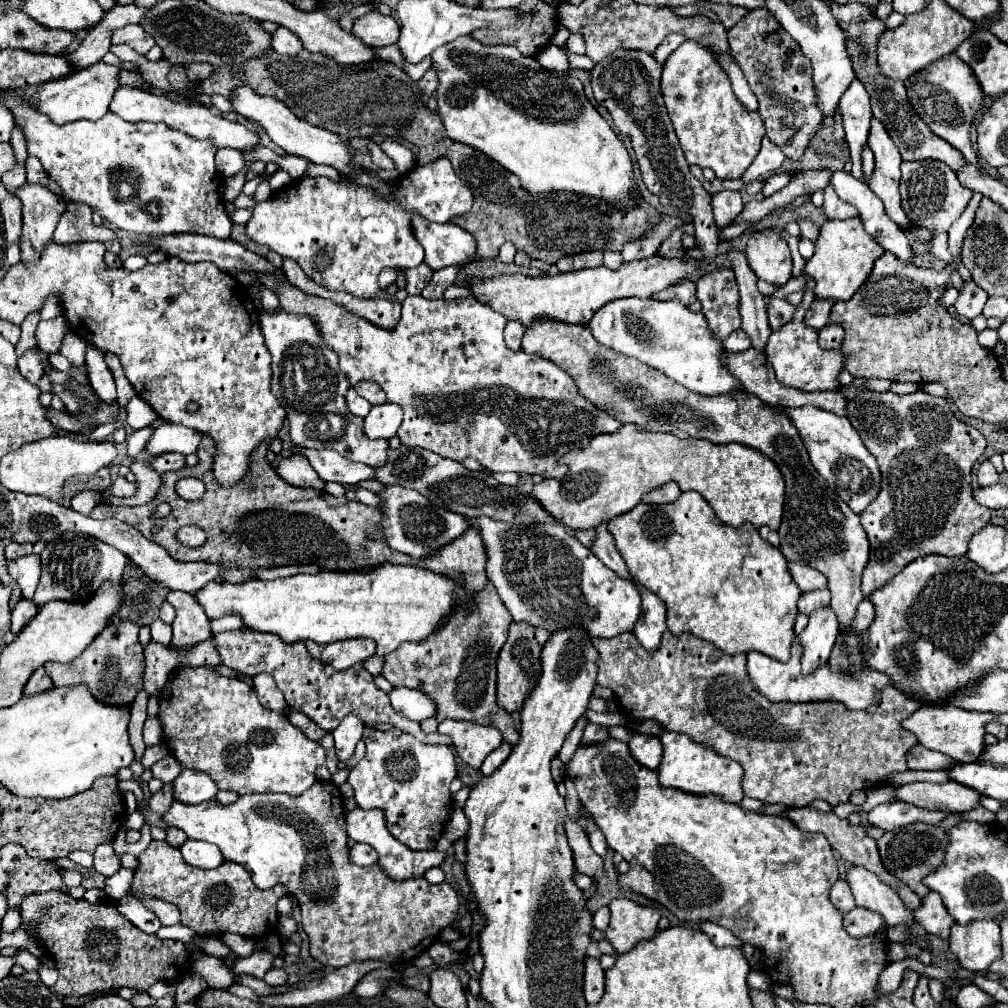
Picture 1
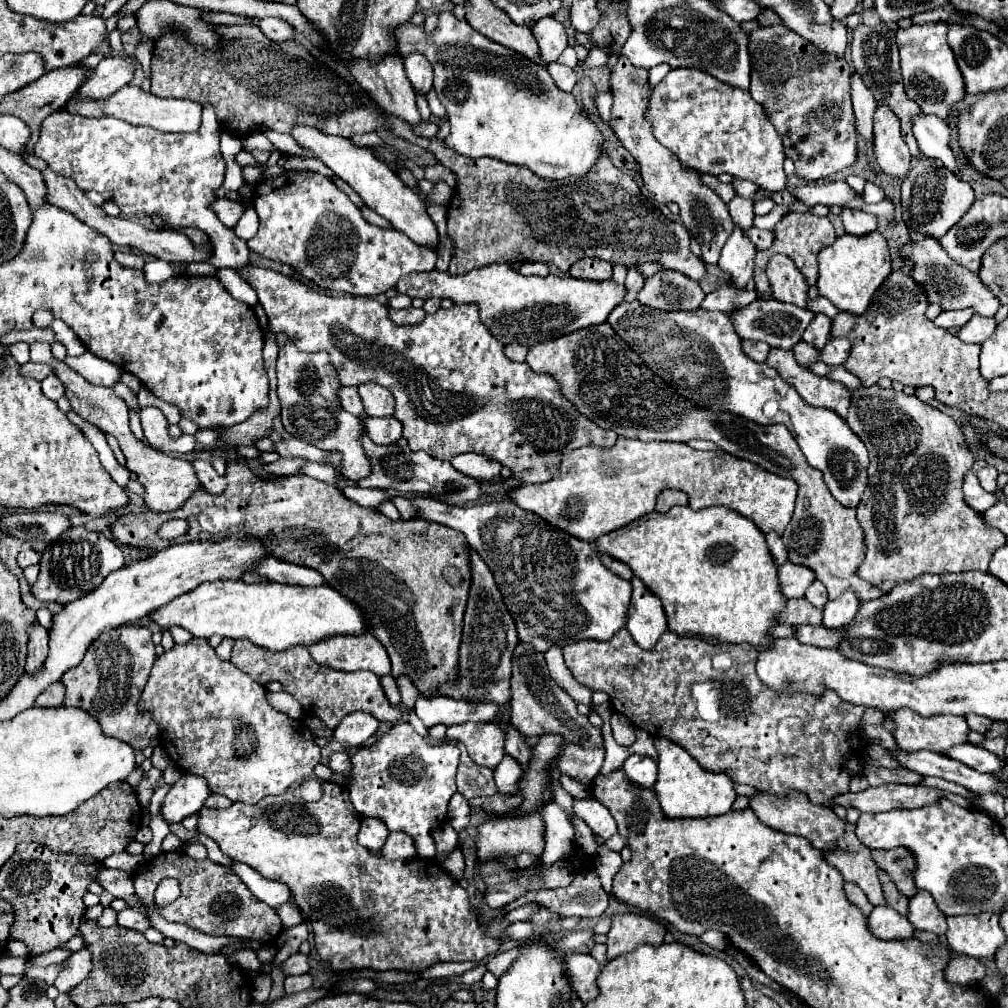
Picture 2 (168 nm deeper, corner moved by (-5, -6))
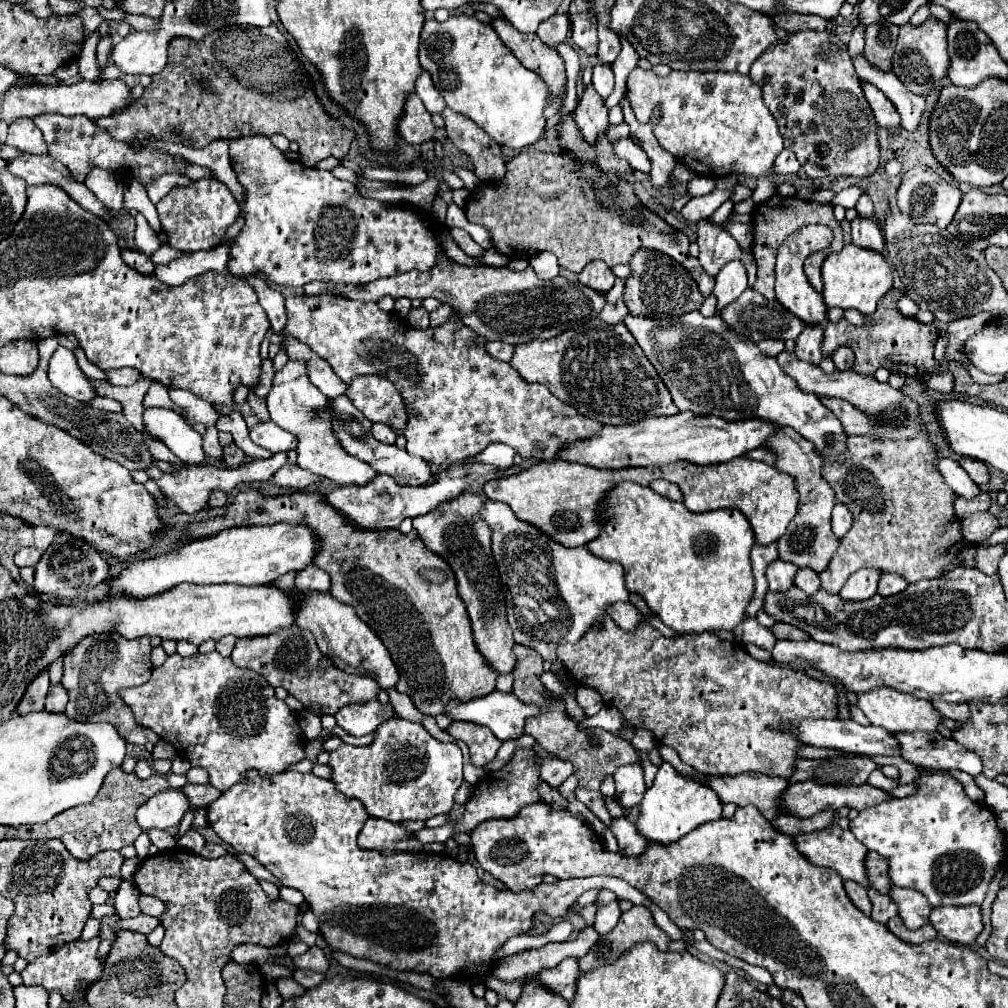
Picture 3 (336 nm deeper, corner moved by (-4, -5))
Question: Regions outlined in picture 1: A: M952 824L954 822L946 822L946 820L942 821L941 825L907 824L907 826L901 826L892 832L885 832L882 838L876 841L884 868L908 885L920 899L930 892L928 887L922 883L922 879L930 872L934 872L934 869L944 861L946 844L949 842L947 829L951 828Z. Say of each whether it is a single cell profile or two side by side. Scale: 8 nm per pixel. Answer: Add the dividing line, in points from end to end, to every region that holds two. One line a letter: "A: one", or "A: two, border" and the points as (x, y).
A: one

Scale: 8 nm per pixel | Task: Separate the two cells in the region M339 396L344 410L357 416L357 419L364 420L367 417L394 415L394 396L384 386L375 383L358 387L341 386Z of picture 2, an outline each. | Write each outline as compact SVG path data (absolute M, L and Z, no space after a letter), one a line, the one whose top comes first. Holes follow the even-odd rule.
M375 383L358 386L367 417L389 417L394 415L394 396L388 388Z
M341 386L339 389L339 396L341 406L343 406L346 412L357 416L357 419L367 419L363 401L361 401L358 393L358 387Z

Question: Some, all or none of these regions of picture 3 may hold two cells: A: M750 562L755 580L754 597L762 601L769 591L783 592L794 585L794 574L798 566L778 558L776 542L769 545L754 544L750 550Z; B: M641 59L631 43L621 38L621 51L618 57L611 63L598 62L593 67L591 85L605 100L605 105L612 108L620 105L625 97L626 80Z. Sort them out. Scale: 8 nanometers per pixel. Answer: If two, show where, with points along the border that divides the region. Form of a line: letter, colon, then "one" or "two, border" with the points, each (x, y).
A: two, border (779, 558), (776, 558), (764, 571), (769, 589)
B: two, border (610, 63), (609, 65), (614, 76), (614, 85), (611, 92), (604, 99)

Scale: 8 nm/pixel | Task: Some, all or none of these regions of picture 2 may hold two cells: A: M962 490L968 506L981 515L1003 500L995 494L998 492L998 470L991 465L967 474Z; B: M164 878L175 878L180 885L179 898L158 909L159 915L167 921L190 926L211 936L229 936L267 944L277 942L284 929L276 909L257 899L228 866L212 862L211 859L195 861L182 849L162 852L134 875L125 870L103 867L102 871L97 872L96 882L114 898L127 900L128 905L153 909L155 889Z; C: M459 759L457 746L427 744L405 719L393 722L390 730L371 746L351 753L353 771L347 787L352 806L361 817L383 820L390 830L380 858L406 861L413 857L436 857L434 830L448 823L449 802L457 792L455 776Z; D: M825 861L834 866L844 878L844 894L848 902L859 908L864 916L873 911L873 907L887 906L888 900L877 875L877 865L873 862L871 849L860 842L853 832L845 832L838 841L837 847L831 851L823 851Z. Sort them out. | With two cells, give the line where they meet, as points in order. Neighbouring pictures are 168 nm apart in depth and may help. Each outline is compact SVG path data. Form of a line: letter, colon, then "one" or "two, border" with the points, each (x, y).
A: two, border (975, 472), (980, 485), (994, 493)
B: two, border (132, 875), (131, 880), (134, 894), (143, 905)
C: two, border (390, 833), (404, 832), (411, 839), (416, 856)
D: two, border (844, 883), (851, 882), (855, 884), (873, 906)

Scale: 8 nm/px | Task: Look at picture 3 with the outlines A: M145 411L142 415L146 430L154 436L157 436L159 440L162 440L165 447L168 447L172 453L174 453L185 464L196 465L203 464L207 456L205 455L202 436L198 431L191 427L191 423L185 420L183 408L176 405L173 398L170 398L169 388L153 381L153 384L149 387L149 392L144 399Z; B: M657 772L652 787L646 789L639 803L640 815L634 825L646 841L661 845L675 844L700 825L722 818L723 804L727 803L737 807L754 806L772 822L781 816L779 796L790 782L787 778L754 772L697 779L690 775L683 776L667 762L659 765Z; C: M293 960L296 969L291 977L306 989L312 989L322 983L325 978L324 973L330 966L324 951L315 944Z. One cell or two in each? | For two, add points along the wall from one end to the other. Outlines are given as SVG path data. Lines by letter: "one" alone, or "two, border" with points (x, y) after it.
A: two, border (145, 408), (158, 405), (175, 409), (180, 414)
B: two, border (684, 777), (706, 784), (717, 795), (718, 800), (722, 804)
C: two, border (296, 968), (309, 968), (323, 974)

